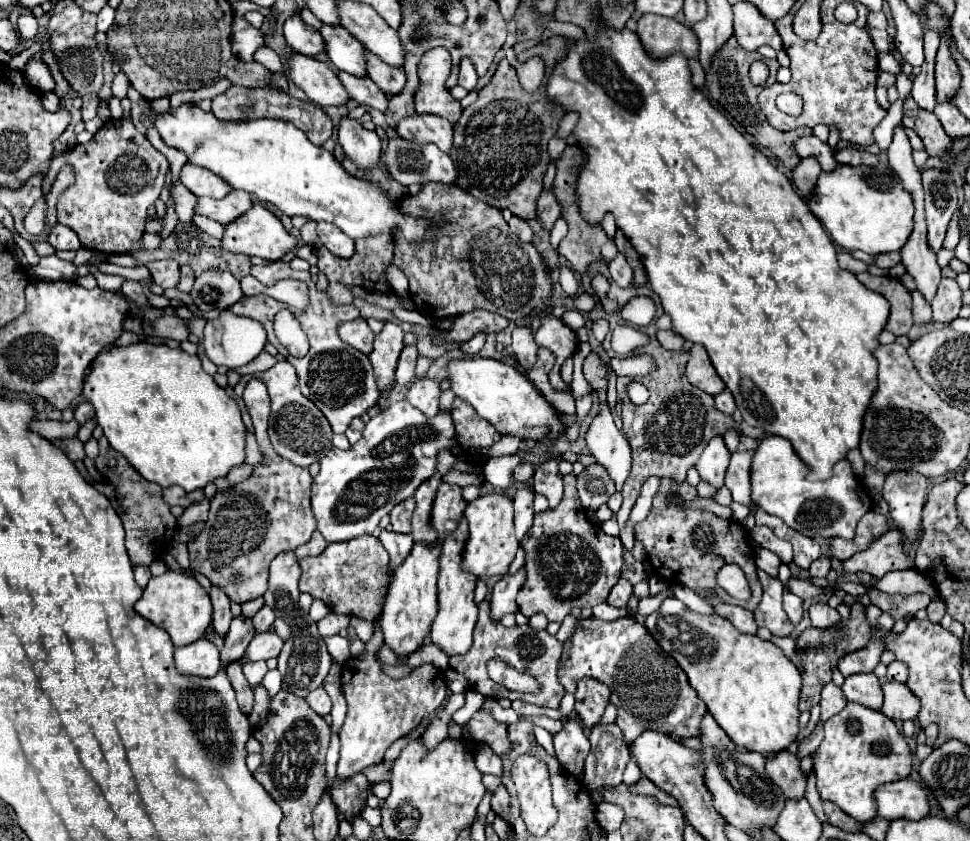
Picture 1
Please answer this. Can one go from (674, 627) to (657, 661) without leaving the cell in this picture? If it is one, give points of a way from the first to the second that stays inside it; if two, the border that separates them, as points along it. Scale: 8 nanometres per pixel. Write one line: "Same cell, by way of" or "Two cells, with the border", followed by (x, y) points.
Two cells, with the border (645, 624), (650, 634), (658, 641), (658, 644), (662, 645), (663, 651), (673, 656), (674, 660), (684, 669), (690, 686), (694, 688), (699, 697)

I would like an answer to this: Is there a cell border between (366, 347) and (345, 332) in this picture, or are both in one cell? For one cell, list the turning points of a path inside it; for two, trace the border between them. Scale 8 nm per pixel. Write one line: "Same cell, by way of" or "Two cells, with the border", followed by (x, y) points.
Same cell, by way of (365, 347)

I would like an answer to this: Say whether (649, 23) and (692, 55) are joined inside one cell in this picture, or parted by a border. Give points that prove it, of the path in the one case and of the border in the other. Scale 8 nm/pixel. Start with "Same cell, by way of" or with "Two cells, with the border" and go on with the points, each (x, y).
Same cell, by way of (678, 29)

